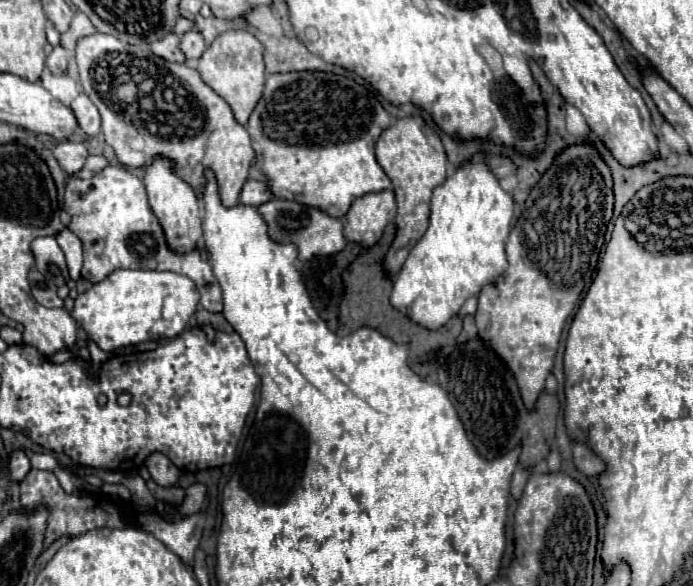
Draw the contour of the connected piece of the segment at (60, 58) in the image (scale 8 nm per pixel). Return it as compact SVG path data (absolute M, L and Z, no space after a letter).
M57 45L57 47L53 49L53 53L47 57L47 69L49 69L55 77L65 75L65 71L67 71L67 53L65 53L65 49L63 49L61 45Z

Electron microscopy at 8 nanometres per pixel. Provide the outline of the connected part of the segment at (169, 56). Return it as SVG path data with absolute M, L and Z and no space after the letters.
M169 33L163 41L155 41L151 43L151 51L159 57L163 57L165 61L175 61L175 63L185 63L185 55L179 49L179 41L181 37L175 33Z

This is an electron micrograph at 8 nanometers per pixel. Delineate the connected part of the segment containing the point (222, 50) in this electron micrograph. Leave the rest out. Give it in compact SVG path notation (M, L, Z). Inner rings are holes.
M247 31L221 33L207 47L207 53L203 53L203 57L199 59L199 73L201 73L201 79L229 103L237 123L247 125L247 119L263 93L265 65L263 65L261 43Z

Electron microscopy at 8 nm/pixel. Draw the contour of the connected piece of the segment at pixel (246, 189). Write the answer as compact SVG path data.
M247 181L241 189L241 195L239 195L239 203L243 205L251 205L251 207L259 207L261 203L267 203L271 199L271 191L267 189L265 183L261 181Z

